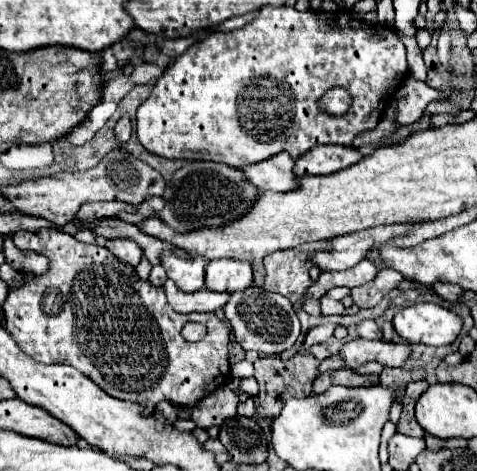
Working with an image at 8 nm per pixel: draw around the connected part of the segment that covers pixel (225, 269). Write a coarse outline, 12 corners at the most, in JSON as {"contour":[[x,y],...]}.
{"contour":[[213,259],[205,267],[211,291],[241,291],[253,267],[239,259]]}

